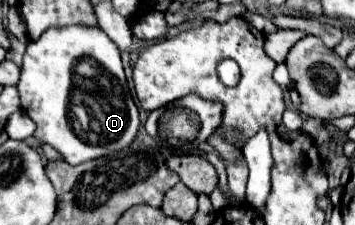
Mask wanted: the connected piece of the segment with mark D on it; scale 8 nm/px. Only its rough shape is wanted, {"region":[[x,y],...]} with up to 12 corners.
{"region":[[97,27],[27,45],[21,107],[70,165],[137,135],[119,49]]}

